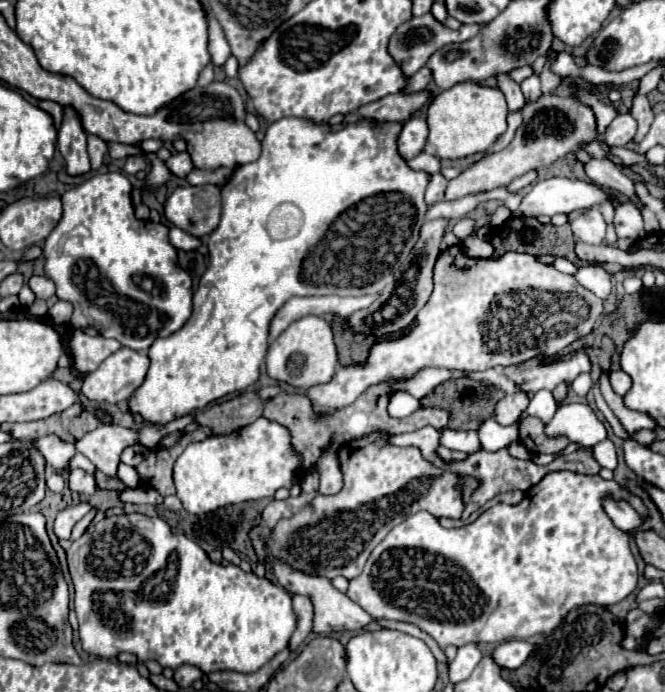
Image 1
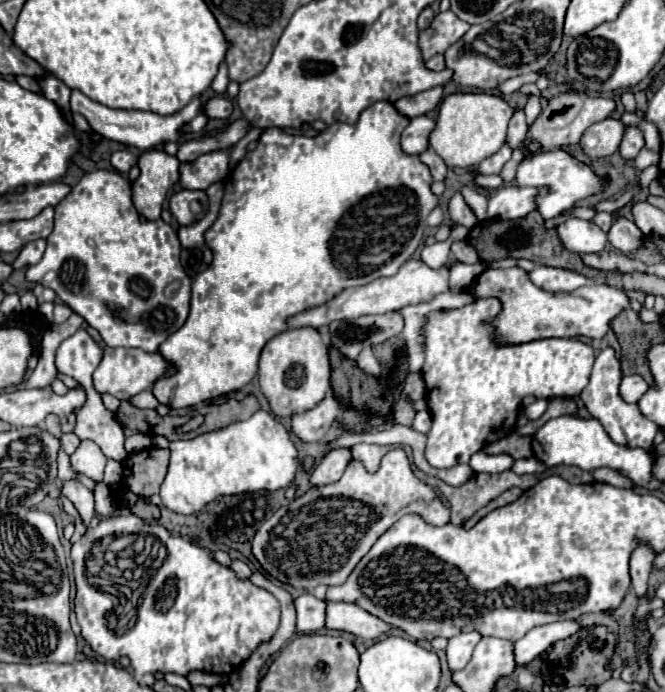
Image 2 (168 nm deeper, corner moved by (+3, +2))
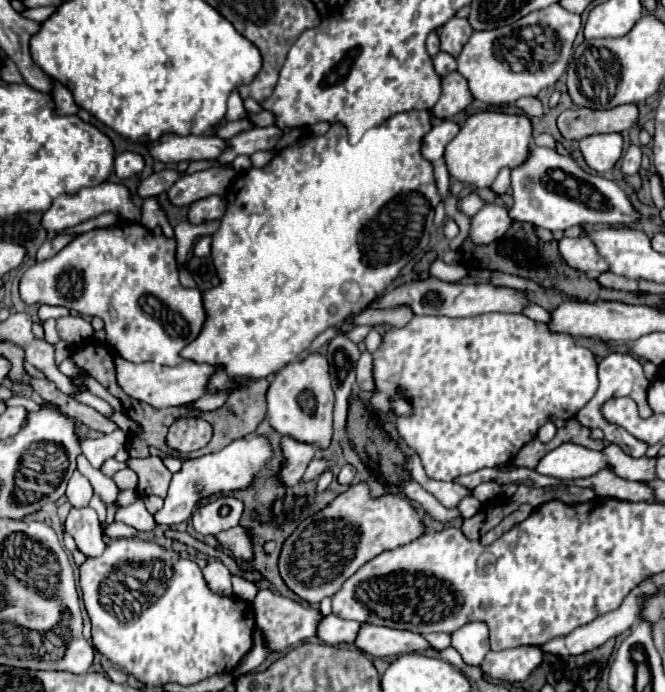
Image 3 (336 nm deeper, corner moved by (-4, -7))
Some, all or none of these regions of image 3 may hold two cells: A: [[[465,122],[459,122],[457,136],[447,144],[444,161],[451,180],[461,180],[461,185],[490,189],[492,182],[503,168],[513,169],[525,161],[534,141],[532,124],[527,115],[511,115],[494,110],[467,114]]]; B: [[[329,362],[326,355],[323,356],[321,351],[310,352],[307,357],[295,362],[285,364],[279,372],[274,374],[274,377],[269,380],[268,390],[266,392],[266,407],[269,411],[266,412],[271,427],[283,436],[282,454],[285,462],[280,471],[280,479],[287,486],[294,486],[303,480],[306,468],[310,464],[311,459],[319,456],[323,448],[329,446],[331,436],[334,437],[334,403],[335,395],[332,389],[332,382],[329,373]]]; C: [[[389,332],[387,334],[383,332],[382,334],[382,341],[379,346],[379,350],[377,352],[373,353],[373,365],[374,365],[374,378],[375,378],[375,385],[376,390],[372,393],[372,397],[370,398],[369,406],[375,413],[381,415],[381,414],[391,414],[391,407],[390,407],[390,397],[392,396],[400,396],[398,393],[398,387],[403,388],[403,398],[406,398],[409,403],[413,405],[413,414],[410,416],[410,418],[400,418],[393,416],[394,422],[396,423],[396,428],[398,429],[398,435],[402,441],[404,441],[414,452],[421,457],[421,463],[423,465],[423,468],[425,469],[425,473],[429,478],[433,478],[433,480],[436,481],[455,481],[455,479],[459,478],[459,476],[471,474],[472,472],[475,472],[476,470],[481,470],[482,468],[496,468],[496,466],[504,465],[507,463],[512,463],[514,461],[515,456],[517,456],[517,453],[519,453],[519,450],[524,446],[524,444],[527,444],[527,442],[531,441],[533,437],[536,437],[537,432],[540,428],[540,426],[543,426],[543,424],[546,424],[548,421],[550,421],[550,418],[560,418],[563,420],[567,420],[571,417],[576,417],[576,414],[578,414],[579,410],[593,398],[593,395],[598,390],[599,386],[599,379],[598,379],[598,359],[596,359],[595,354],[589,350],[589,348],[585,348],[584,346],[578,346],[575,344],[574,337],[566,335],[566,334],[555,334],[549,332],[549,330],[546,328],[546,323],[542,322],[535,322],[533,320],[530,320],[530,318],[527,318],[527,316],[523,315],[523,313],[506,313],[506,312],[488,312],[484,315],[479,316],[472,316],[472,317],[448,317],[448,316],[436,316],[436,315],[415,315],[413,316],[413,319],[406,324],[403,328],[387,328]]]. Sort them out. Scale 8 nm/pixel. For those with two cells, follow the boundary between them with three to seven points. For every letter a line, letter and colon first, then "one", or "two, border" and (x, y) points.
A: one
B: two, border (283, 437), (291, 435), (301, 441), (313, 443), (320, 450)
C: one

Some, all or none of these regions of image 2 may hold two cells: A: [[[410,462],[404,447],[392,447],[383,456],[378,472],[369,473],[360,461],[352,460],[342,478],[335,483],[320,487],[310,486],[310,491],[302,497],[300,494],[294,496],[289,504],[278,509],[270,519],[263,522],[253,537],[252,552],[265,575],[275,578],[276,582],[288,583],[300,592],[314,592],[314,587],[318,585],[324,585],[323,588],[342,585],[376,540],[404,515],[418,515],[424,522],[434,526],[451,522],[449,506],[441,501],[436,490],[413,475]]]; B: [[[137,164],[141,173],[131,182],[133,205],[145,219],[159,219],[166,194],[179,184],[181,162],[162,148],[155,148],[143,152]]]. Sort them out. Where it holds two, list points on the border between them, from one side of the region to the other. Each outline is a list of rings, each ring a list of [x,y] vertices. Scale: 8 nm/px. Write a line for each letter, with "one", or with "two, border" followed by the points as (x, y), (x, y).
A: one
B: one

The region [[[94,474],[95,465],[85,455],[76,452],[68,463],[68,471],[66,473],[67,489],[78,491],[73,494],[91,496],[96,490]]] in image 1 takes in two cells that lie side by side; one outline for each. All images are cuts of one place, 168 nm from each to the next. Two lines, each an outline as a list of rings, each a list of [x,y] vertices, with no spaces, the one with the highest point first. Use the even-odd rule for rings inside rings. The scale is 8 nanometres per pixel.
[[[76,452],[74,457],[71,458],[68,463],[68,471],[75,468],[83,469],[90,475],[95,474],[95,465],[93,465],[93,463],[91,463],[91,461],[89,461],[85,455],[82,455],[79,452]]]
[[[72,469],[66,473],[67,489],[78,491],[77,495],[91,496],[96,490],[96,480],[94,475],[86,473],[83,469]]]

